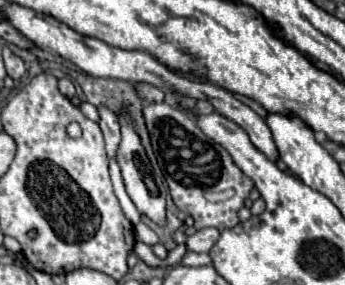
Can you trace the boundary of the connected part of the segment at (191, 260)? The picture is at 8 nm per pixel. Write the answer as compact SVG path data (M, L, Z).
M188 252L188 254L182 258L182 264L184 264L184 266L208 266L208 264L212 264L212 258L210 258L210 254Z

